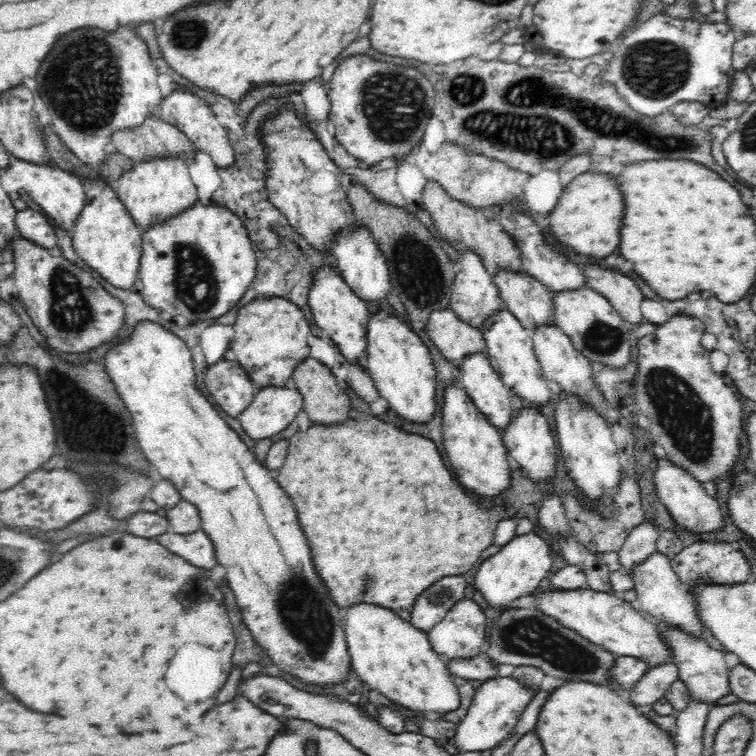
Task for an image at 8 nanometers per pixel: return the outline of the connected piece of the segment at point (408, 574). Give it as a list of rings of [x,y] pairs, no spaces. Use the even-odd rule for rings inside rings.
[[[380,416],[345,418],[336,425],[312,421],[305,433],[290,439],[286,462],[274,476],[296,500],[316,566],[342,606],[352,604],[352,600],[380,600],[388,608],[410,609],[422,590],[443,576],[468,572],[482,552],[494,544],[498,524],[514,506],[510,502],[488,504],[480,496],[464,492],[432,438],[406,432]]]

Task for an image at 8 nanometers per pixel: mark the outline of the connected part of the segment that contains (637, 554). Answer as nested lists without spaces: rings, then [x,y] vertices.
[[[644,519],[637,524],[629,534],[626,542],[619,550],[620,564],[626,574],[629,568],[646,555],[649,555],[655,548],[658,538],[661,536],[660,526],[656,520]]]

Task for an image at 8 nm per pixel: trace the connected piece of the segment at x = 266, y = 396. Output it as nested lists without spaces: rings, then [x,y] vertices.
[[[295,384],[266,385],[239,414],[247,434],[270,438],[284,431],[303,408],[304,395]]]

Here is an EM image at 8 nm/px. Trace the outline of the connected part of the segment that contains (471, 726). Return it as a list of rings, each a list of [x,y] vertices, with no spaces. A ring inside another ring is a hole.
[[[495,677],[484,680],[475,688],[475,695],[463,720],[458,723],[456,744],[460,750],[488,750],[496,746],[520,720],[524,710],[534,702],[534,698],[543,692],[541,687],[528,685],[514,677]]]

